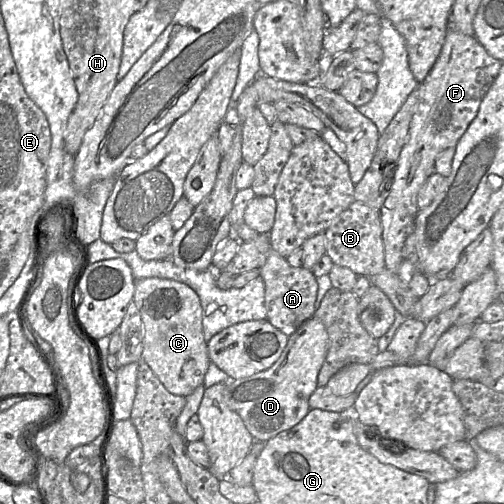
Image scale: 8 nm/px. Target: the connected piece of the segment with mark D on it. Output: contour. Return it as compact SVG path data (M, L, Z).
M315 317L305 321L290 337L278 360L267 370L230 380L225 402L242 418L255 441L267 442L302 421L310 411L309 399L318 387L318 374L329 348L323 323Z

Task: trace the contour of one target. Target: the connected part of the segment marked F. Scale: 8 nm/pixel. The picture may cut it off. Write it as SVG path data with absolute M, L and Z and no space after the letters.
M449 27L440 55L426 79L419 84L419 104L408 137L400 152L390 192L380 208L385 269L397 273L406 239L415 231L418 194L435 172L438 155L458 141L476 117L481 101L497 77L502 62L493 58L475 36Z

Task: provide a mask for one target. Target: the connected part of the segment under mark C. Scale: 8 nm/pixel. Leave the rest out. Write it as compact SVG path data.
M164 278L135 280L133 302L143 322L144 361L172 394L187 397L204 384L210 364L208 342L204 339L199 296L187 284Z

